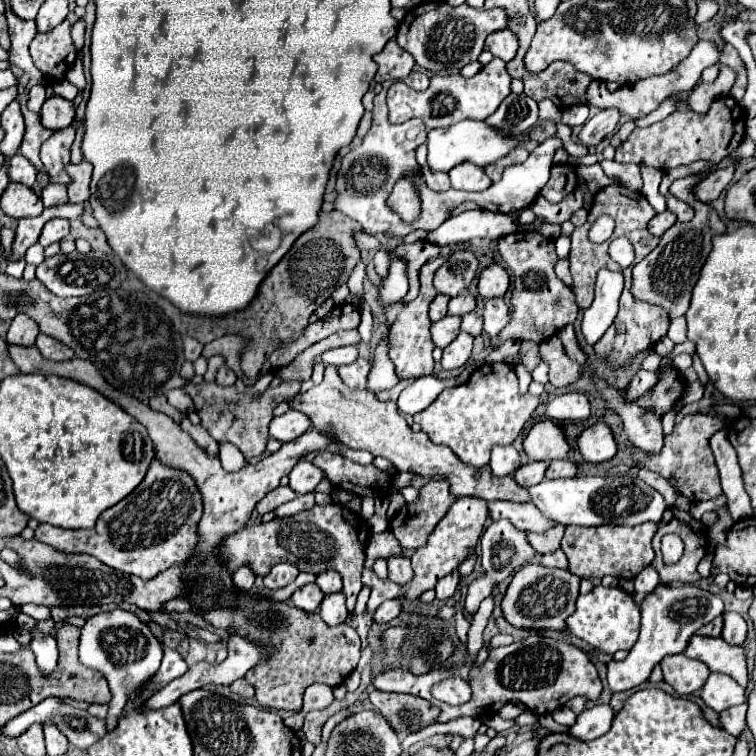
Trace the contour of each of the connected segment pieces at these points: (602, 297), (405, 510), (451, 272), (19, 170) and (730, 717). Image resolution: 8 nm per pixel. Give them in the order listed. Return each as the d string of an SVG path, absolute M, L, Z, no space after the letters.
M602 269L596 281L596 297L590 309L584 311L582 319L582 335L588 345L596 345L596 341L606 333L618 313L618 297L622 293L624 277L622 273Z
M434 479L420 489L418 503L406 505L394 515L390 531L396 535L402 547L416 551L420 545L426 545L434 525L442 521L454 501L456 497L452 497L448 481Z
M456 251L434 275L434 287L448 297L460 295L476 277L478 259L470 251Z
M16 153L12 157L8 175L10 175L10 181L16 181L16 183L22 183L22 185L28 185L28 187L32 187L34 181L36 181L36 169L22 153Z
M746 703L724 709L720 713L720 723L728 733L734 733L736 737L740 737L746 731Z

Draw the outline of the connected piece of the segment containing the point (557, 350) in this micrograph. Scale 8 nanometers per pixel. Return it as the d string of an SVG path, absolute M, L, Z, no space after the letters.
M556 335L540 343L540 355L542 355L542 361L548 365L550 383L554 387L560 389L560 387L570 385L574 379L578 379L578 371L582 367L566 357L564 347Z

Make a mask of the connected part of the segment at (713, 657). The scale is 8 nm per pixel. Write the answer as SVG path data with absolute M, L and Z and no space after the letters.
M698 633L692 637L692 641L688 641L688 649L684 651L690 659L698 659L698 661L704 661L708 665L710 671L716 671L716 673L726 673L730 675L740 687L748 687L748 671L746 671L746 663L744 663L744 647L736 647L736 645L728 645L724 643L722 637L700 637Z

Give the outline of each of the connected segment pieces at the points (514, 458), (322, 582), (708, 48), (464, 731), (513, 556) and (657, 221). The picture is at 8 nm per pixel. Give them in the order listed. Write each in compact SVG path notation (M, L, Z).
M508 445L508 447L494 447L492 449L492 459L490 459L492 473L498 477L512 475L520 467L520 453Z
M324 571L324 573L320 573L318 579L316 579L316 583L320 585L320 589L322 589L326 595L342 591L342 577L340 577L338 571Z
M698 41L698 45L692 49L692 53L676 67L676 73L668 73L668 75L658 75L658 77L648 77L638 81L632 87L620 87L618 91L608 91L606 83L602 81L592 81L586 89L586 103L594 105L598 109L620 109L622 113L626 113L630 119L640 119L642 115L654 111L666 97L674 95L674 93L682 93L682 91L690 91L698 85L700 75L706 67L712 67L720 61L720 49L712 43L712 41Z
M470 716L459 717L446 723L435 723L426 727L426 729L421 729L418 733L410 733L410 735L402 741L402 749L406 751L412 743L425 740L437 734L453 734L474 738L481 725L482 721L480 718Z
M494 521L480 537L480 561L486 575L476 581L484 581L484 587L492 589L524 563L530 563L534 555L536 549L528 543L526 531L516 529L510 521Z
M664 211L664 213L656 215L656 217L652 217L652 221L648 223L648 231L650 231L652 235L660 237L672 223L676 223L676 215L670 213L670 211Z

